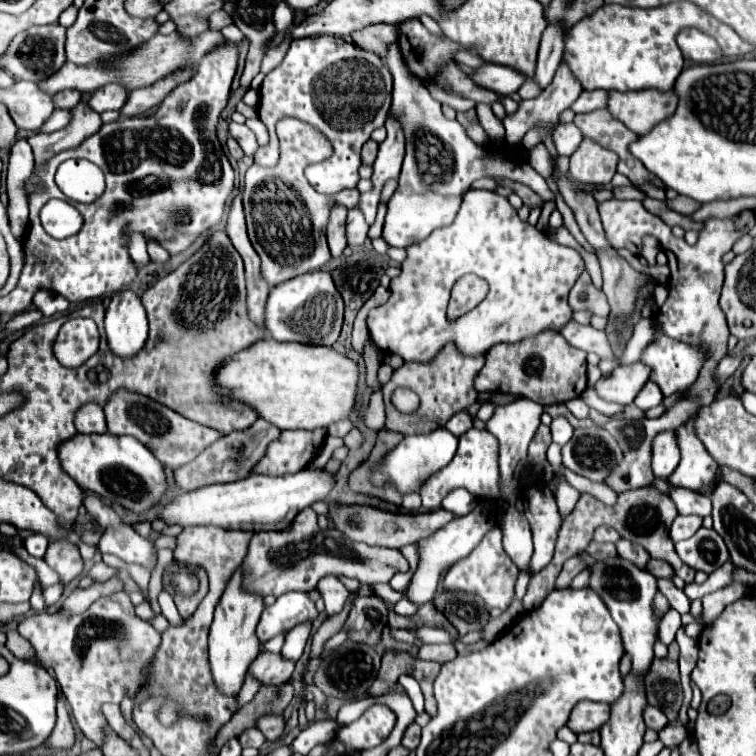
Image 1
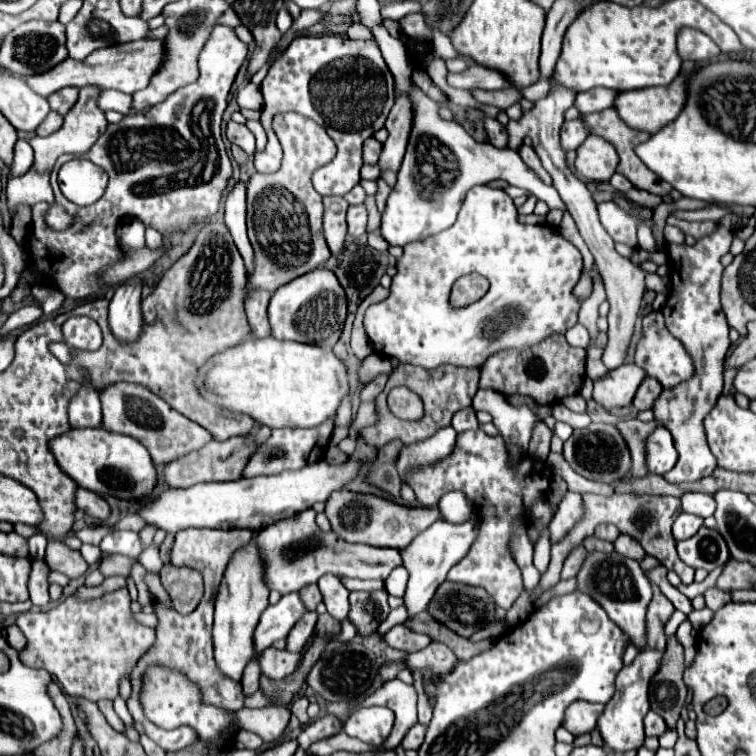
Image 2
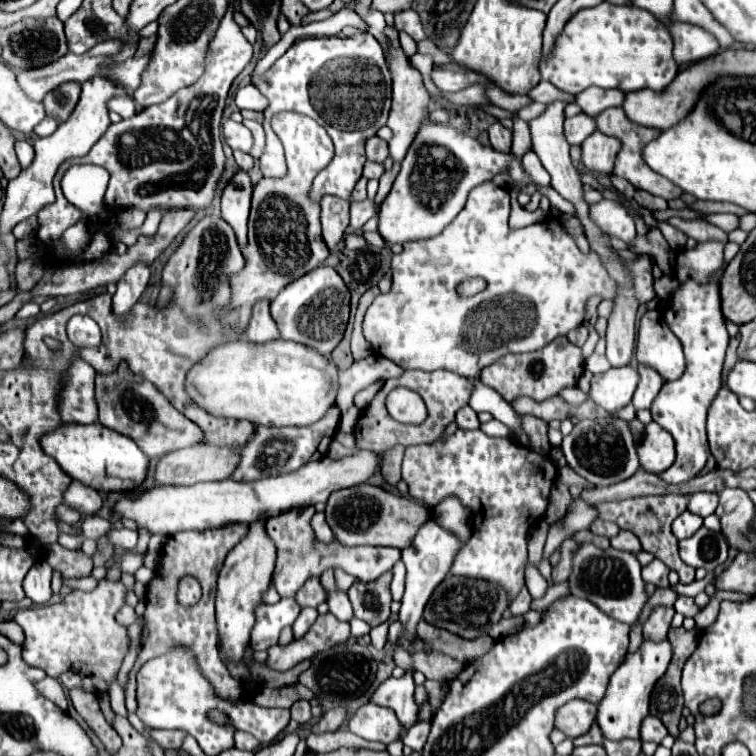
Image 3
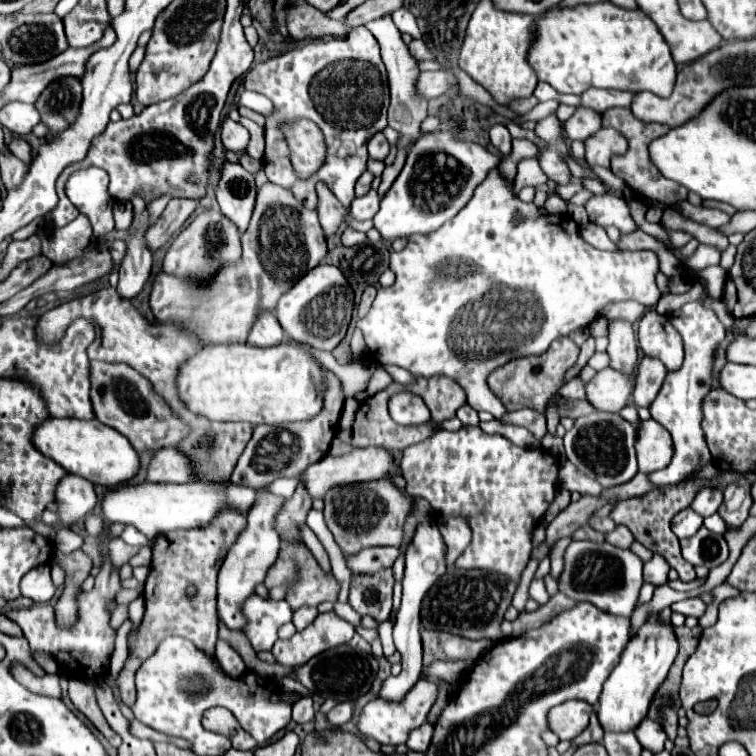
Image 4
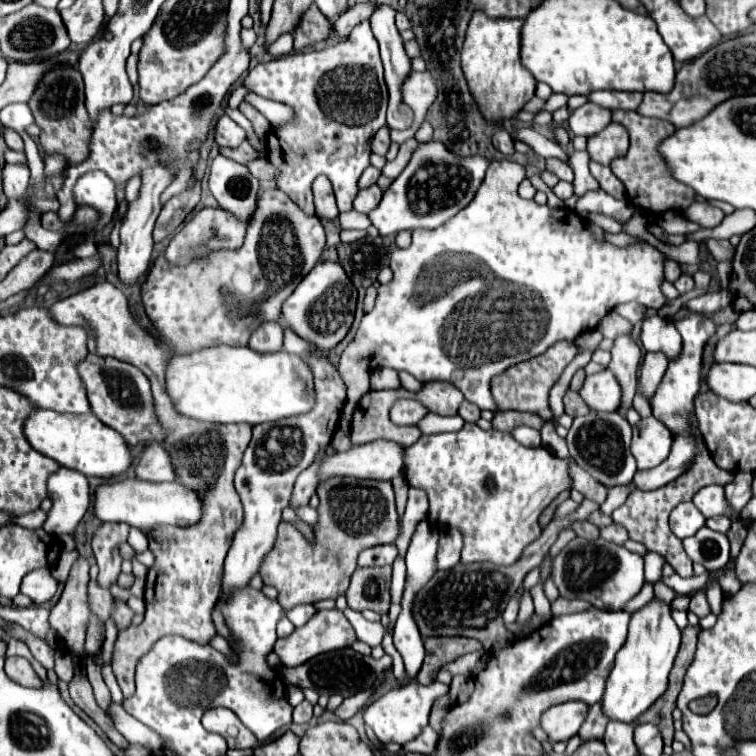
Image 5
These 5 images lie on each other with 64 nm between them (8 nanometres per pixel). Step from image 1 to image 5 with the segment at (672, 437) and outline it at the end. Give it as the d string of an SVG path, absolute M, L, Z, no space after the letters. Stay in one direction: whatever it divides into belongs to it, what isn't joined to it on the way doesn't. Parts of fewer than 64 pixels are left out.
M654 416L640 420L634 426L632 436L632 456L638 462L638 470L650 470L662 464L670 454L672 446L672 432L664 428Z

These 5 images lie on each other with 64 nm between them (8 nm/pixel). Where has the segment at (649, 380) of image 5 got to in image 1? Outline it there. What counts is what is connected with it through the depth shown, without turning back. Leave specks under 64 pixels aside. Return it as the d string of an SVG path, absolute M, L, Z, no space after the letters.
M648 382L648 384L642 388L642 392L636 396L634 404L641 410L646 411L658 406L658 404L662 402L662 398L664 398L664 396L662 396L660 388L658 388L654 382Z

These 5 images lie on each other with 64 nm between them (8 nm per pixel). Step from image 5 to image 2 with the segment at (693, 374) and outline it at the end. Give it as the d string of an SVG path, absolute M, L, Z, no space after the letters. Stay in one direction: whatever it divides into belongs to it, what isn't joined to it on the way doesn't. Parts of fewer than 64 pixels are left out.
M718 224L716 230L704 236L700 242L696 242L696 246L666 242L672 290L662 308L662 314L666 320L666 328L690 352L696 366L694 376L688 382L678 384L676 388L670 390L664 389L658 402L654 404L656 420L662 422L662 426L666 426L672 432L676 440L676 450L680 454L672 472L664 476L672 484L698 482L710 476L716 468L716 460L706 444L702 420L716 404L722 392L722 364L730 348L730 327L720 308L720 280L724 270L720 258L730 250L732 240L734 240L734 232Z

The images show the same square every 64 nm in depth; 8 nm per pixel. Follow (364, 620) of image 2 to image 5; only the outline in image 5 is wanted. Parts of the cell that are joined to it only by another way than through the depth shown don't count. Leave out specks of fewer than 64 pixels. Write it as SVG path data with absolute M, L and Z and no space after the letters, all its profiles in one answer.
M392 566L382 568L356 568L346 590L348 606L352 610L374 610L380 616L390 608L390 576Z

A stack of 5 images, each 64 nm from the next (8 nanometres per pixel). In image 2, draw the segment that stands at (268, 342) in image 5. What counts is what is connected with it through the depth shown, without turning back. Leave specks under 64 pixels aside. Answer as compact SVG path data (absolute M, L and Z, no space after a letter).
M250 290L246 296L246 316L254 338L264 338L264 336L270 336L272 332L266 316L268 300L270 300L270 292L266 290Z

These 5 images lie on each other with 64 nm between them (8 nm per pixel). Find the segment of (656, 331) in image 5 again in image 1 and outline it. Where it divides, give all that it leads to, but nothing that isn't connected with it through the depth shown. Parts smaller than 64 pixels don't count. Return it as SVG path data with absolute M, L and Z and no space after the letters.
M662 334L642 354L642 362L652 368L650 380L660 386L664 396L686 392L706 360L708 352Z

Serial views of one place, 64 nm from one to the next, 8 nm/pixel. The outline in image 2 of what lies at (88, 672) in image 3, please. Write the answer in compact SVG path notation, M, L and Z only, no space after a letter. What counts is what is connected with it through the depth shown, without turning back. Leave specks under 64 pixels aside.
M126 588L104 594L90 602L78 602L74 596L60 602L48 612L26 612L18 616L18 628L28 644L20 652L20 660L30 668L44 668L60 682L66 696L76 704L78 718L86 722L78 700L114 700L120 694L120 680L130 678L134 664L150 650L156 632L142 626L132 610Z

